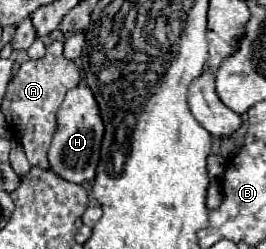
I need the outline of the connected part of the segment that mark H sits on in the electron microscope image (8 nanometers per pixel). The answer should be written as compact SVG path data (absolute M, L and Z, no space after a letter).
M76 86L68 90L58 110L58 128L48 150L50 168L62 178L76 184L92 180L96 176L96 168L100 160L102 138L104 138L104 122L102 122L100 108L92 90L88 86Z

